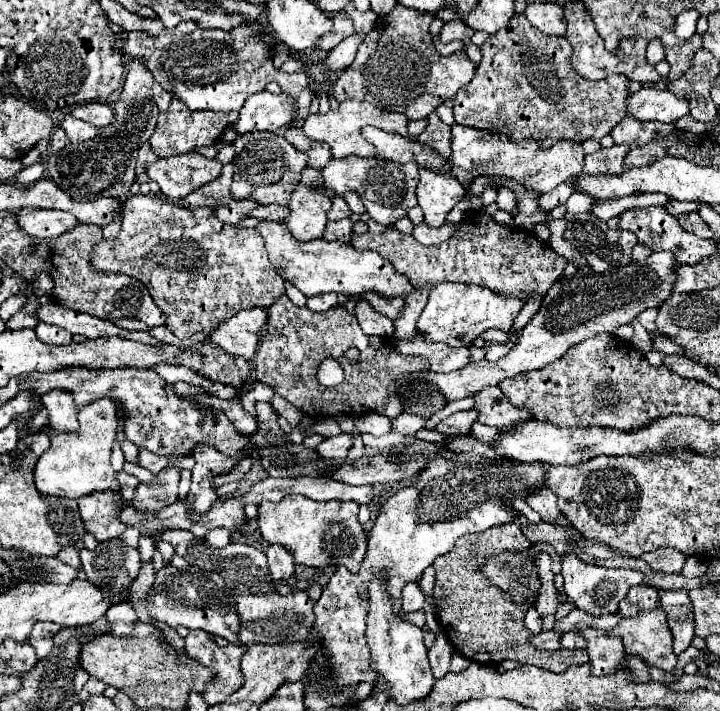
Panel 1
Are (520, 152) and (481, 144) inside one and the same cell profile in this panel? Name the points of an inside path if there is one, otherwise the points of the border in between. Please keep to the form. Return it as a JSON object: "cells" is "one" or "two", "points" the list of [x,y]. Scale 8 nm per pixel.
{"cells":"one","points":[[499,148]]}

